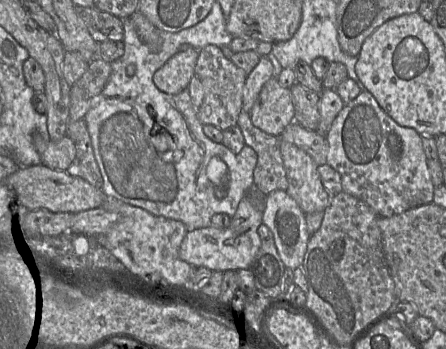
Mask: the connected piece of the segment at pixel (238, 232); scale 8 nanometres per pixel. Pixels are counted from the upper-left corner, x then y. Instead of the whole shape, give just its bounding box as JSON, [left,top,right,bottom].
[179,196,263,271]

